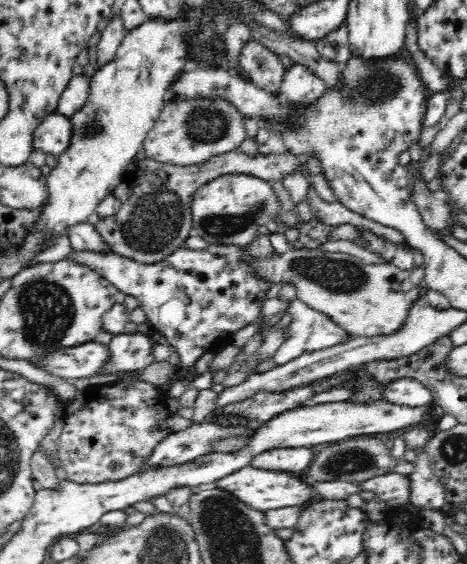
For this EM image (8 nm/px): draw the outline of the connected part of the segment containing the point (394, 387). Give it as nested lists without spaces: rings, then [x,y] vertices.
[[[401,378],[383,386],[388,402],[405,406],[426,406],[434,403],[432,391],[415,378]]]

